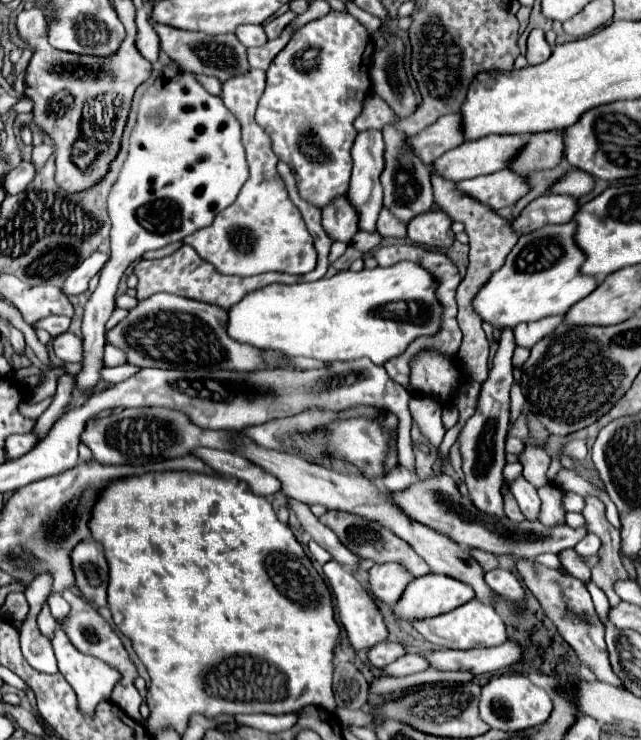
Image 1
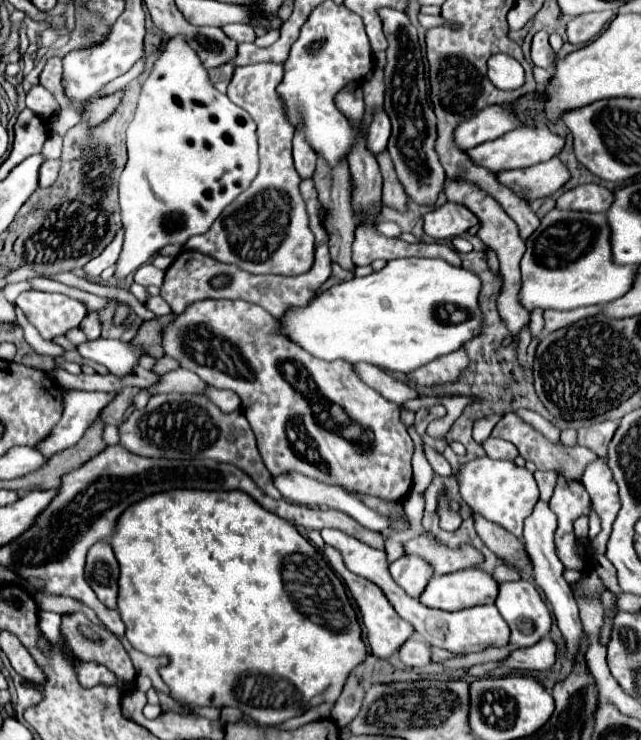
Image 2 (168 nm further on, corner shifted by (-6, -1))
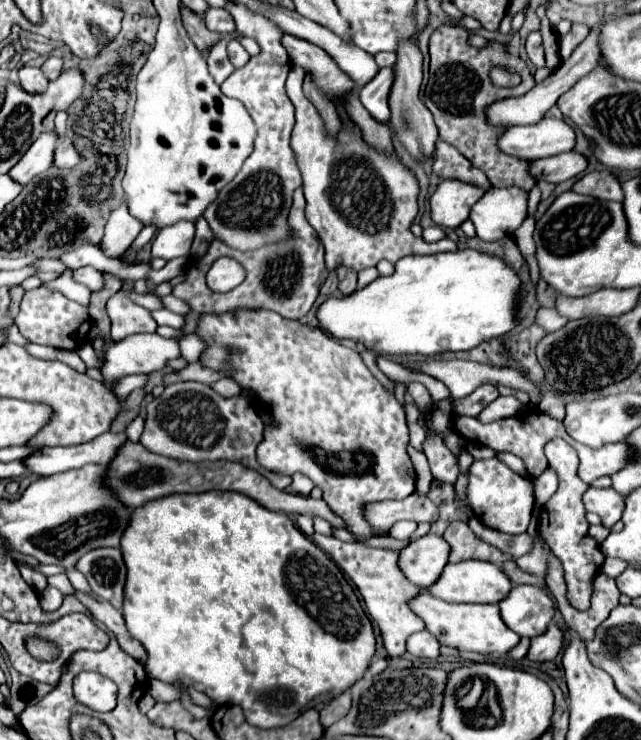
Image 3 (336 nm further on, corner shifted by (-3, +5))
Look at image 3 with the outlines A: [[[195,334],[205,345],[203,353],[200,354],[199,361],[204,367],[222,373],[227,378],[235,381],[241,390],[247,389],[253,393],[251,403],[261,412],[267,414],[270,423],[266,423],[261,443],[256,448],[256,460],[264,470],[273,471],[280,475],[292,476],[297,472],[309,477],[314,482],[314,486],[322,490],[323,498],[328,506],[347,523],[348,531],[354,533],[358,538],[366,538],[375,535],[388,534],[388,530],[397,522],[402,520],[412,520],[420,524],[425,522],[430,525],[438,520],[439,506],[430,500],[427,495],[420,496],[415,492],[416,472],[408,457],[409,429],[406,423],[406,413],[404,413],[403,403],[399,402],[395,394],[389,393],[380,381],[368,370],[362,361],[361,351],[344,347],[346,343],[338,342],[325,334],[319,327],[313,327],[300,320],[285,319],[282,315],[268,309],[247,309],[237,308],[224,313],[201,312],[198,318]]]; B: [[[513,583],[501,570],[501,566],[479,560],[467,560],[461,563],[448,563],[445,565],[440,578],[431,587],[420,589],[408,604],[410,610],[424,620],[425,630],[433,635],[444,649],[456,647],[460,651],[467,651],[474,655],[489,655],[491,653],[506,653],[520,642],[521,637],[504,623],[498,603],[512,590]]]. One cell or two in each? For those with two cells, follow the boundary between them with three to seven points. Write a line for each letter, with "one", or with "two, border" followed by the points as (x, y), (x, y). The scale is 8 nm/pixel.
A: two, border (415, 492), (399, 499), (369, 501), (361, 507), (363, 518), (375, 534)
B: two, border (427, 589), (433, 596), (451, 602), (497, 604)

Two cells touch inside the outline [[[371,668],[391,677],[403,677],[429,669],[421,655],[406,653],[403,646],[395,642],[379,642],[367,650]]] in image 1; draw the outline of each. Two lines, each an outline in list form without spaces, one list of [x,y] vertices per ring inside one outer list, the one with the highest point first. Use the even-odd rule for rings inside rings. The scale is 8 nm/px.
[[[384,641],[367,650],[367,660],[373,670],[380,671],[386,664],[395,661],[403,654],[406,654],[406,651],[401,644]]]
[[[406,653],[380,670],[381,674],[391,677],[403,677],[429,669],[429,664],[421,655]]]

